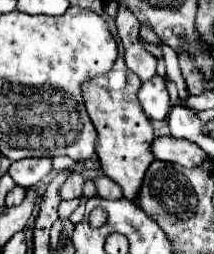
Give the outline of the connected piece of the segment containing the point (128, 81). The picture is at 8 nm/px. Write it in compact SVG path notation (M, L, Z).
M119 48L119 56L107 74L89 78L81 84L85 108L89 112L89 118L95 130L99 130L97 154L99 154L101 168L105 176L115 180L123 188L123 194L129 200L135 200L141 180L145 176L145 170L155 160L155 156L151 154L151 142L155 138L153 126L139 106L139 100L137 100L139 88L141 88L139 76L127 70L123 62L123 48Z

